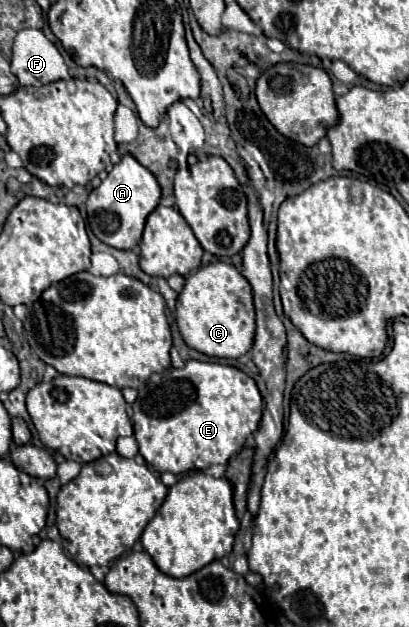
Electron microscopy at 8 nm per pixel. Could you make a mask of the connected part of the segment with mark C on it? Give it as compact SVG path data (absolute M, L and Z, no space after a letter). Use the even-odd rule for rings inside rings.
M214 261L188 275L176 301L176 323L186 345L210 357L238 359L244 355L254 343L254 319L250 283L224 261Z

